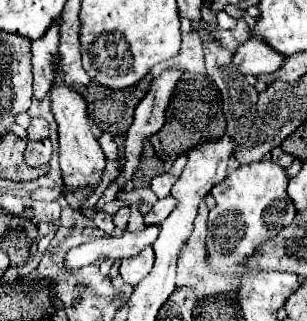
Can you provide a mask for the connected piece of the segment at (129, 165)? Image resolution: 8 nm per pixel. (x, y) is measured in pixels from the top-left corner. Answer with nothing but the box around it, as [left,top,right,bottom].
[96,69,180,211]

